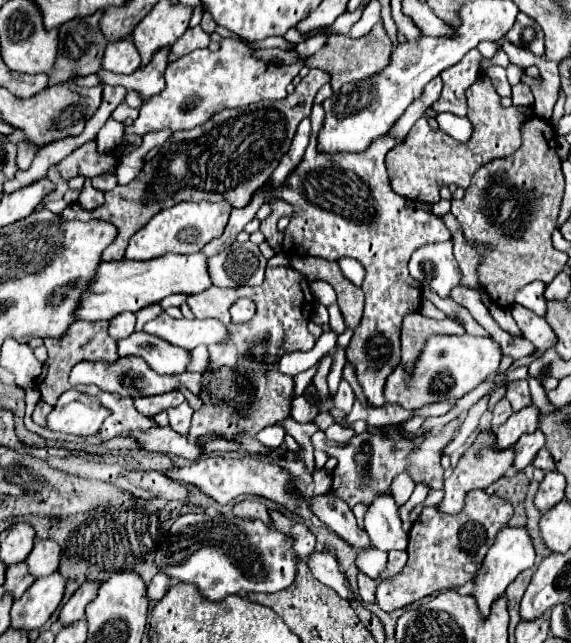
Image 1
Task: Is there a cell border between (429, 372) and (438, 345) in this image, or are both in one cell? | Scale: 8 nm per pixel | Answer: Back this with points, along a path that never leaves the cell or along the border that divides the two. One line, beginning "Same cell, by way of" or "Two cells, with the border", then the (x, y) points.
Same cell, by way of (429, 358)

